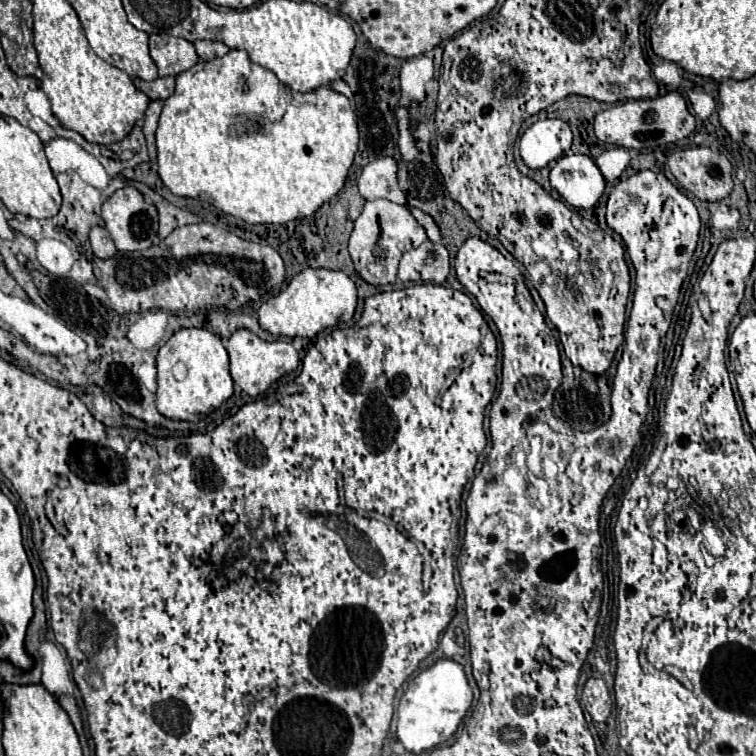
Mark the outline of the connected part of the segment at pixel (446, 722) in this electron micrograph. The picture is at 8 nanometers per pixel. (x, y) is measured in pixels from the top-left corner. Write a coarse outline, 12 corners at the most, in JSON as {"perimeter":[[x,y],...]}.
{"perimeter":[[457,661],[421,671],[397,709],[411,753],[445,743],[471,707]]}

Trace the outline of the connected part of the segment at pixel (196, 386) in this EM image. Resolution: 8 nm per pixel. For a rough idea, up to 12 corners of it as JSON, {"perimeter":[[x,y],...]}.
{"perimeter":[[207,329],[157,353],[161,415],[197,421],[233,395],[229,355]]}

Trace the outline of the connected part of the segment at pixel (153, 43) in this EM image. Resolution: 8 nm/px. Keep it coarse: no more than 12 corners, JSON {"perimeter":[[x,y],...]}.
{"perimeter":[[151,35],[159,77],[175,77],[199,61],[193,43]]}

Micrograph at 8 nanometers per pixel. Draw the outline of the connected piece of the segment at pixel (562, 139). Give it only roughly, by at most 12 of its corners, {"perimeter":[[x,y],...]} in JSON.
{"perimeter":[[539,119],[519,139],[529,169],[543,169],[571,147],[561,119]]}

